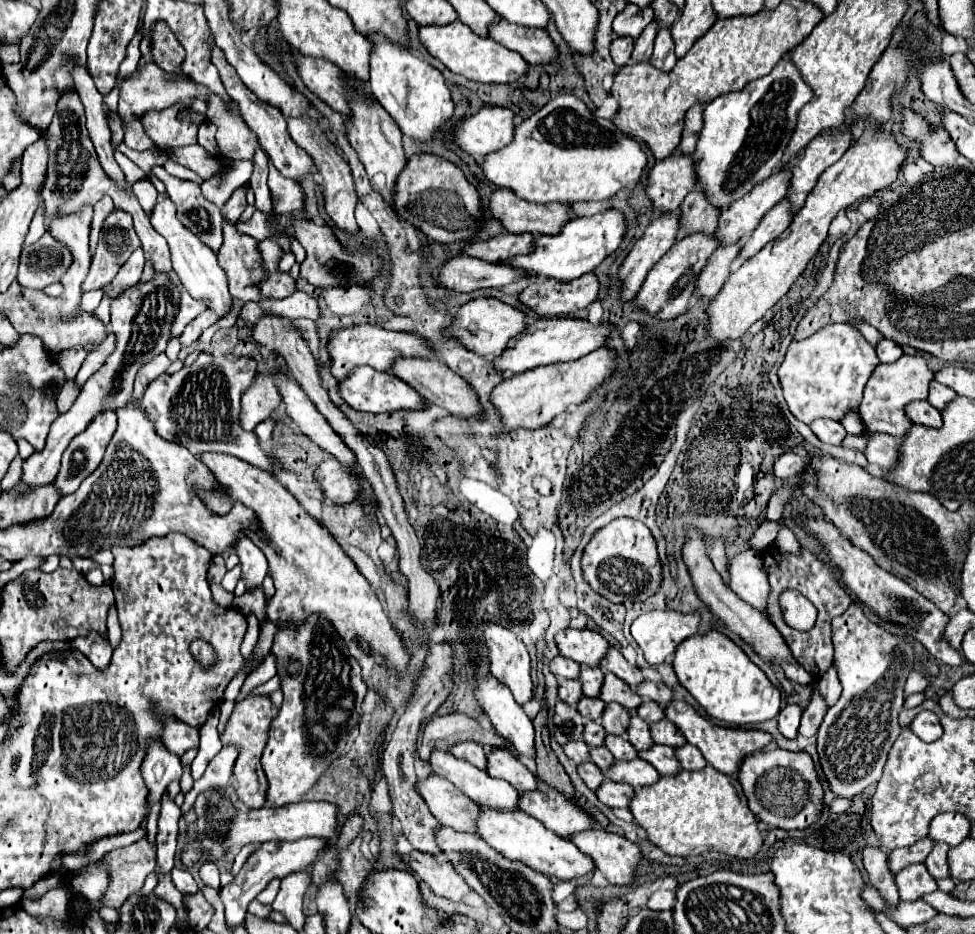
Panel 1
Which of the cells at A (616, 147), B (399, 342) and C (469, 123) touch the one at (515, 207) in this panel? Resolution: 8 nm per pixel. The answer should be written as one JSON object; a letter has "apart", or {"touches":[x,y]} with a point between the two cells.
{"A":{"touches":[529,201]},"B":"apart","C":"apart"}

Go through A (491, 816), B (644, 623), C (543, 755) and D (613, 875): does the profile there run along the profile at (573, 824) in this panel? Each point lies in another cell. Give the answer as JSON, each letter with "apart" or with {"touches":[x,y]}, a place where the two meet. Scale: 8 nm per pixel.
{"A":{"touches":[543,824]},"B":"apart","C":{"touches":[567,798]},"D":{"touches":[582,830]}}

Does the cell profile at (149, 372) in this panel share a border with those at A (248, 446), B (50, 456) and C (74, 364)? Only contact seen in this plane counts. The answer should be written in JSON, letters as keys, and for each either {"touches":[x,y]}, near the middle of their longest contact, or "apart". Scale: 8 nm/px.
{"A":{"touches":[148,386]},"B":{"touches":[140,370]},"C":"apart"}

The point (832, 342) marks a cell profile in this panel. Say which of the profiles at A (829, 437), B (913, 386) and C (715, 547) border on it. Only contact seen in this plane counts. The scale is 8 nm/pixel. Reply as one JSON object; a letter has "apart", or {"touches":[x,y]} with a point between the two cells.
{"A":{"touches":[825,417]},"B":{"touches":[865,385]},"C":"apart"}

